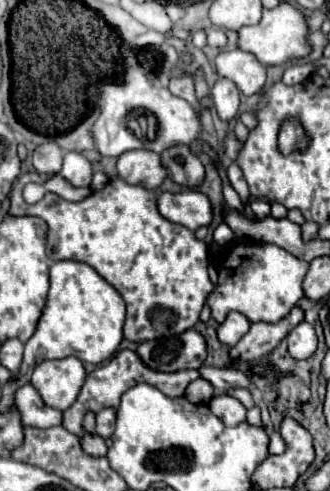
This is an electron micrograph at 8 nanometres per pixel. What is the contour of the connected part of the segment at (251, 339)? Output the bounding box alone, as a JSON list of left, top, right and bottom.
[229,308,303,360]

